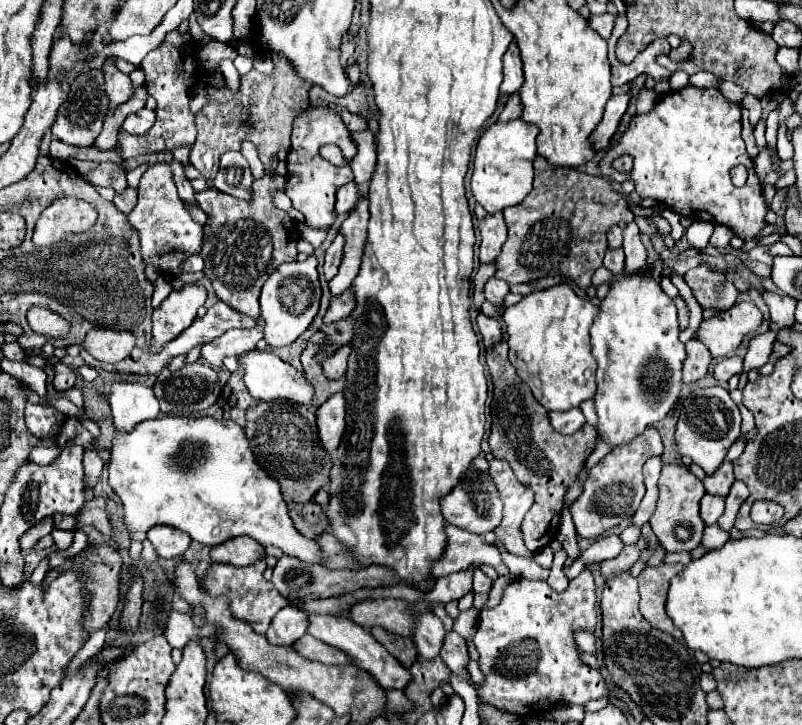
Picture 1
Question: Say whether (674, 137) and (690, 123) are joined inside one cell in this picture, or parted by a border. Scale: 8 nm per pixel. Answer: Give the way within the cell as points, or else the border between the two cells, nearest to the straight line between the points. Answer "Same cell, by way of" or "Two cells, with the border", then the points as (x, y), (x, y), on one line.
Same cell, by way of (682, 132)

